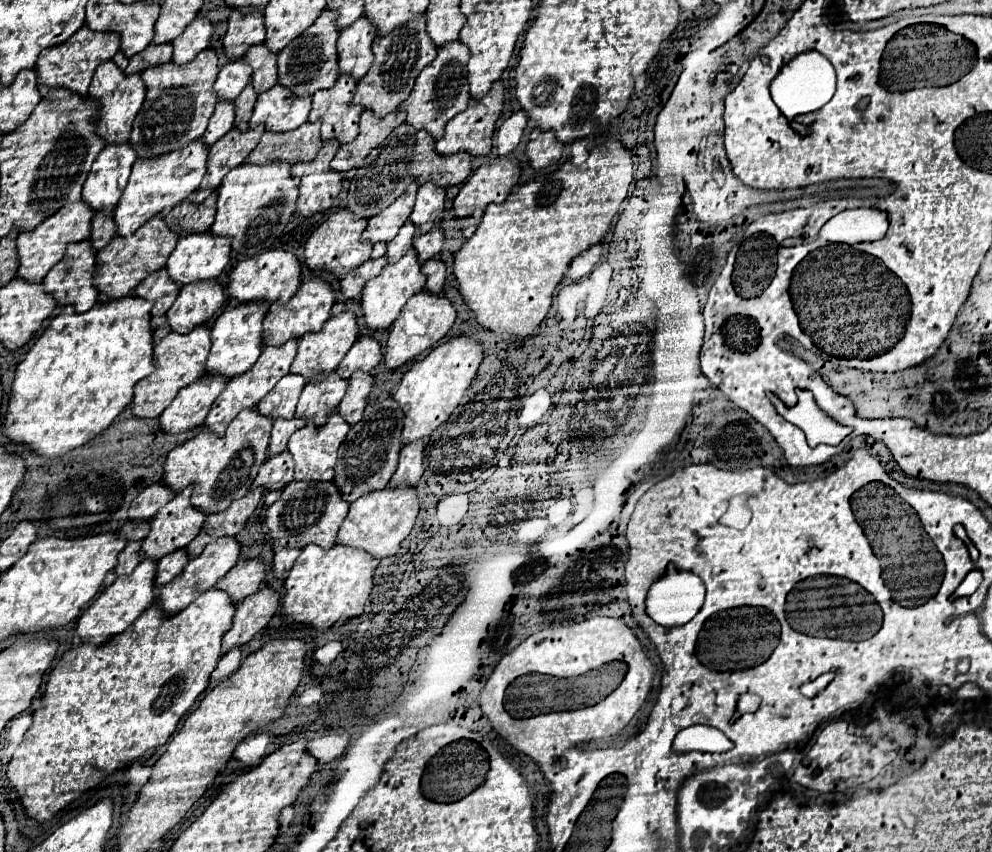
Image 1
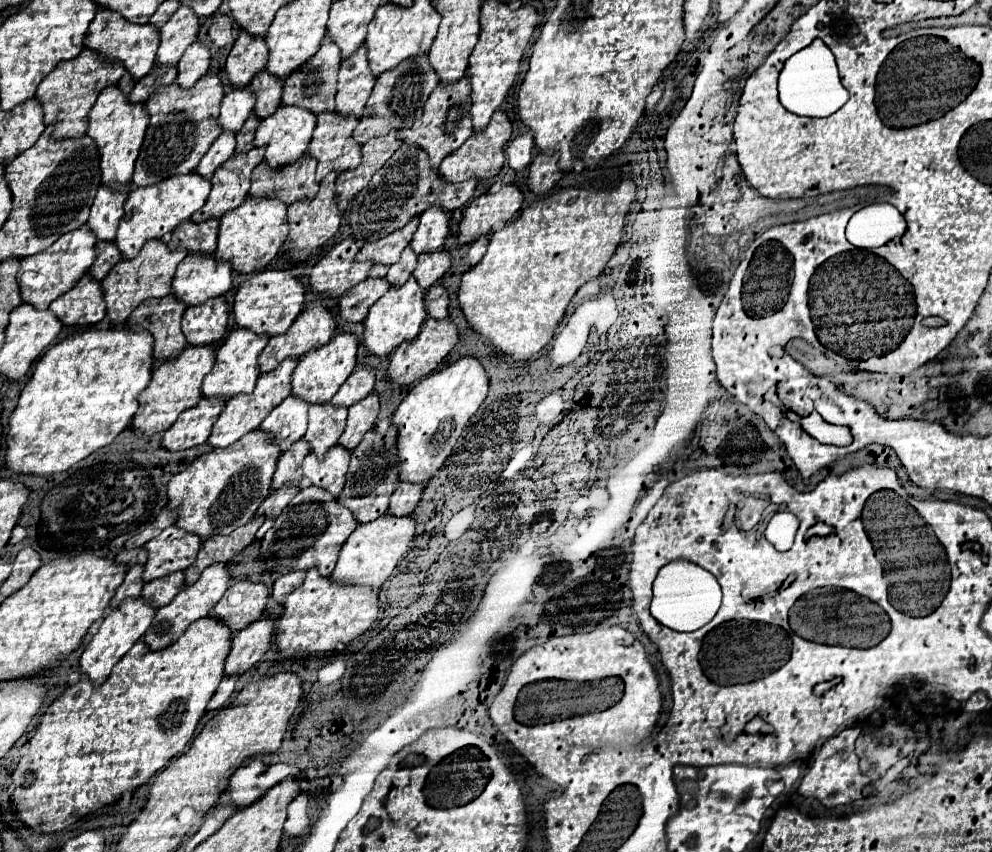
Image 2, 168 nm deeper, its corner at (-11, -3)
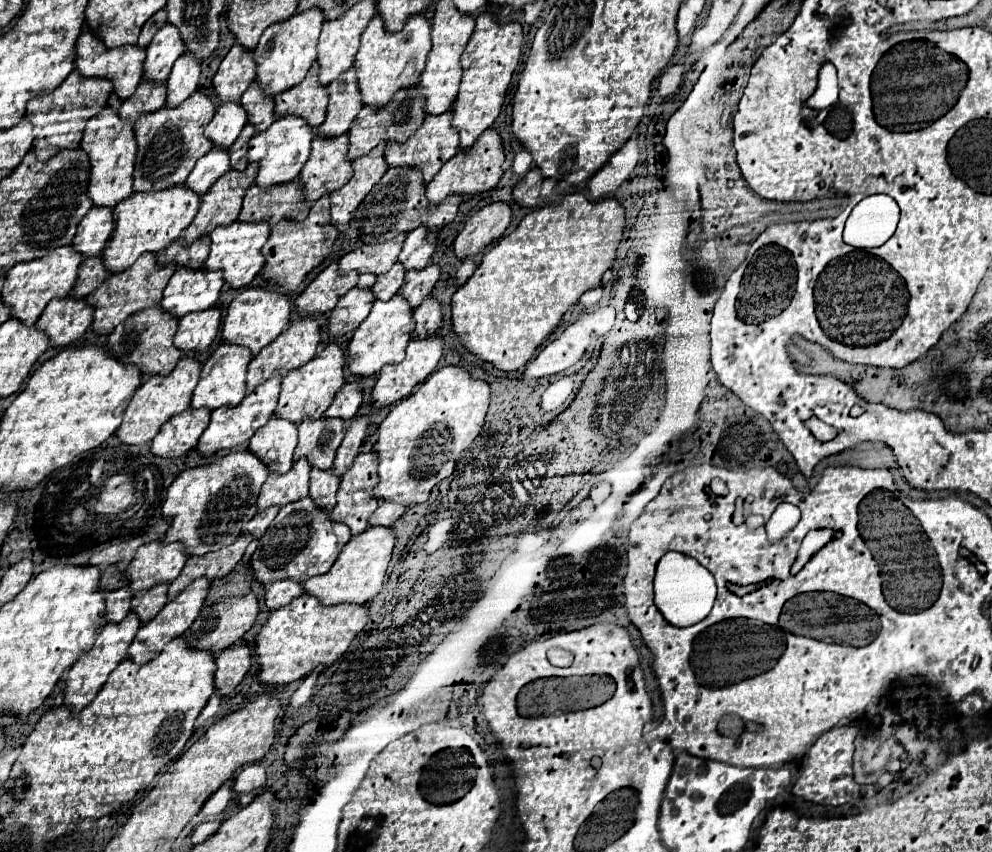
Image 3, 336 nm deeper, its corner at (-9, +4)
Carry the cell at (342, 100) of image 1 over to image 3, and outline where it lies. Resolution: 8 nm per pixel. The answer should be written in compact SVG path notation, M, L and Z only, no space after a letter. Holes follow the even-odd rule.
M316 134L312 138L310 158L300 172L308 202L314 204L322 194L330 194L348 182L352 174L352 162L346 158L346 152L348 134L338 138L322 138Z

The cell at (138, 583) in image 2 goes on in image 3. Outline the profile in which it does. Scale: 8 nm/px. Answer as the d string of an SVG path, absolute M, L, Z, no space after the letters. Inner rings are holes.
M122 586L118 590L112 590L106 594L106 620L108 622L118 622L130 612L130 600L132 600L132 590L130 586Z

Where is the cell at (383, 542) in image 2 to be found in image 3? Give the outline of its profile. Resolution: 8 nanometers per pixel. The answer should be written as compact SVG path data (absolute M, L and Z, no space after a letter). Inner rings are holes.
M392 526L366 528L362 534L356 534L348 540L348 544L342 548L340 556L336 558L334 566L326 574L306 580L304 590L312 596L318 596L324 604L338 604L338 602L364 604L364 602L370 602L382 588L394 544L396 544L396 532L392 530Z

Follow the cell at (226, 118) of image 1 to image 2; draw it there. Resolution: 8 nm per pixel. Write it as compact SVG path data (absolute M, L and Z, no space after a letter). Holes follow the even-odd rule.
M222 133L208 149L200 165L196 167L196 173L202 175L204 179L212 179L214 171L234 155L234 149L236 149L236 139L232 137L232 133Z

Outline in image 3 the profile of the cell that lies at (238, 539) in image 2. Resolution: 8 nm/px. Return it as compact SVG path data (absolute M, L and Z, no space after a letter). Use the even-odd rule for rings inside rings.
M240 534L238 540L234 540L230 546L224 546L222 550L214 554L204 554L202 558L188 558L180 576L170 584L168 598L170 600L176 598L190 582L194 582L200 576L206 576L208 580L226 576L242 560L244 550L250 544L250 540L252 538L246 538L246 534Z

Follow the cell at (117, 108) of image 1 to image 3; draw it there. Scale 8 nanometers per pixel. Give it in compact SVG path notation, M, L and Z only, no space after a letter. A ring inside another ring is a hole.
M104 106L100 114L88 120L84 138L80 146L90 156L90 186L88 196L96 206L110 206L114 208L120 200L132 194L132 172L134 172L134 158L138 144L134 142L134 122L126 122L118 116L118 112L110 106Z

